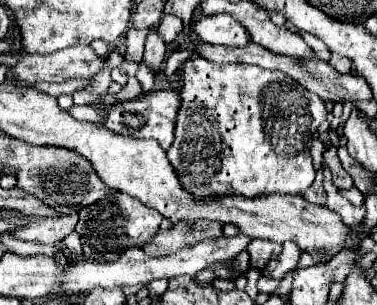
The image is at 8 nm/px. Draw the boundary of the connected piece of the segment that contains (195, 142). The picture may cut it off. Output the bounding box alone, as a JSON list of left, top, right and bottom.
[167,55,327,199]

